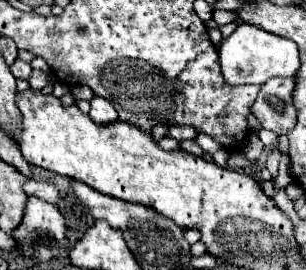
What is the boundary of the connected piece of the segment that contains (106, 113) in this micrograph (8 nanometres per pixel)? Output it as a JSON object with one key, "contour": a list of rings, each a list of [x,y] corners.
{"contour":[[[93,98],[91,100],[91,110],[89,110],[89,116],[97,122],[97,124],[113,124],[117,120],[117,112],[115,108],[103,100],[103,98]]]}

